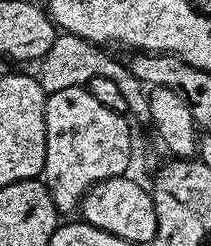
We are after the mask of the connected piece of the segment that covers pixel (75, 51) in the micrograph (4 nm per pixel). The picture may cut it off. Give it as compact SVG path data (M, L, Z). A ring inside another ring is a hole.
M65 32L59 33L54 39L52 48L48 48L48 52L41 58L40 65L37 67L39 68L36 70L38 83L42 85L42 89L47 94L51 94L60 92L63 88L86 86L96 76L108 76L108 80L112 80L120 87L120 92L124 92L129 117L135 123L136 121L143 122L143 124L149 123L150 96L147 87L130 71L125 61L117 62L110 54L113 53L107 52L103 47L96 46L80 36Z

